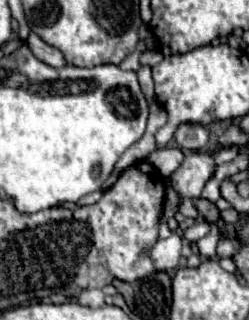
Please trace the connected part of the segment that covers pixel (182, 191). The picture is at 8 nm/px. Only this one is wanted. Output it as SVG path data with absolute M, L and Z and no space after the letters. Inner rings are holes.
M190 153L186 155L184 163L170 175L172 187L182 199L196 199L200 197L206 181L216 171L216 161L208 153Z

